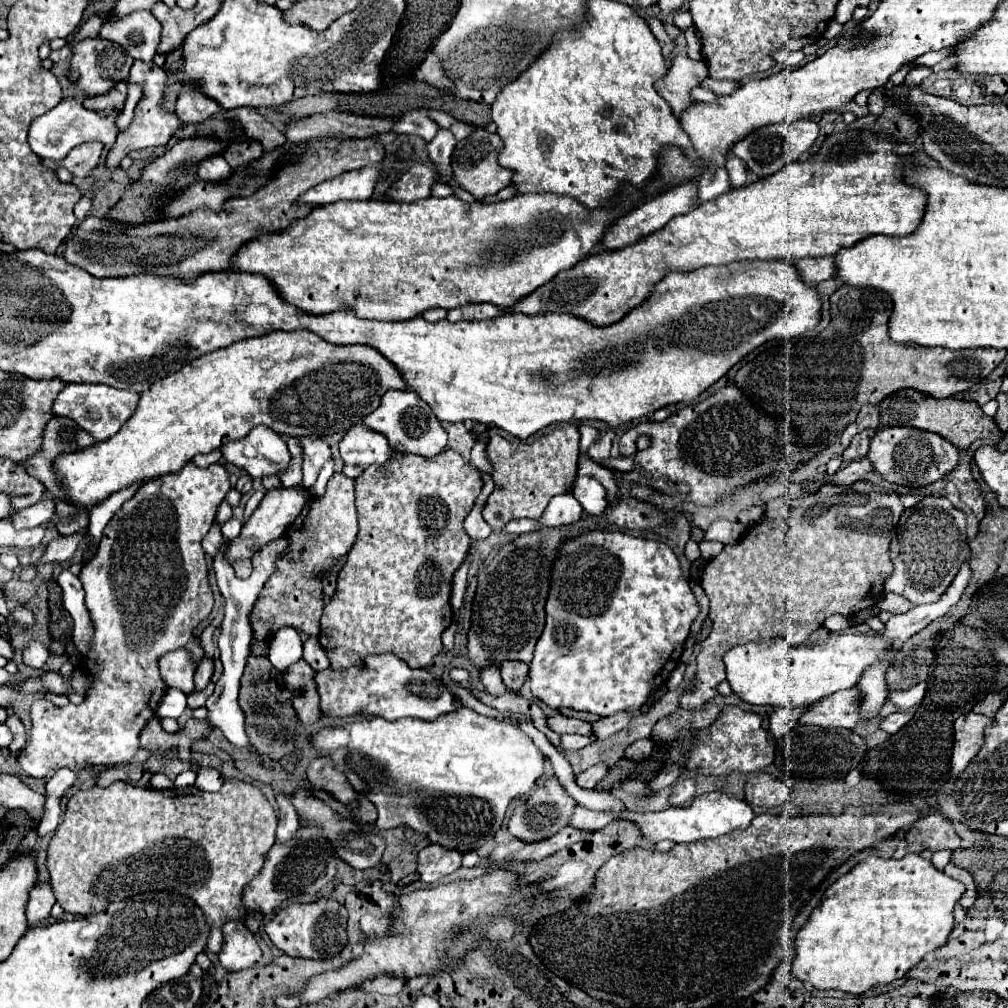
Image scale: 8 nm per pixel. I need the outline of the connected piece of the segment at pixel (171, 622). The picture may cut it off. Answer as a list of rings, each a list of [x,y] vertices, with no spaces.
[[[188,462],[188,466],[184,466],[180,472],[164,474],[164,478],[154,478],[152,482],[140,486],[108,522],[96,556],[84,564],[80,572],[88,610],[96,622],[92,654],[82,658],[80,670],[96,674],[96,686],[88,690],[86,700],[80,706],[68,704],[64,708],[56,708],[48,700],[36,700],[32,704],[30,740],[18,754],[18,764],[28,776],[44,778],[48,772],[62,766],[68,766],[74,772],[86,766],[120,766],[134,758],[138,750],[138,734],[156,714],[166,692],[166,684],[158,672],[158,658],[182,646],[192,652],[196,662],[202,658],[202,648],[198,648],[192,630],[210,614],[214,604],[206,578],[208,568],[202,538],[212,528],[218,506],[230,488],[230,476],[220,462],[208,468],[198,468],[196,464]]]

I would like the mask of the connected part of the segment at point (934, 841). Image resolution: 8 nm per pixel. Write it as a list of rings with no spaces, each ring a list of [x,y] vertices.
[[[930,812],[930,816],[920,818],[914,824],[914,828],[916,828],[914,842],[928,844],[932,852],[960,848],[960,836],[952,830],[952,826],[938,812]]]

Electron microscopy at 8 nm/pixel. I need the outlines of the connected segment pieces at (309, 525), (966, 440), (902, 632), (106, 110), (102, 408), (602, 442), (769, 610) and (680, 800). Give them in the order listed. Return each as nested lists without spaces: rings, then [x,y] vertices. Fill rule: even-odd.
[[[334,474],[328,482],[324,498],[308,500],[298,516],[298,528],[290,528],[286,536],[292,540],[292,554],[280,560],[280,570],[268,580],[252,610],[252,630],[258,640],[256,654],[266,652],[266,640],[282,626],[300,628],[304,634],[316,638],[320,634],[322,616],[322,584],[318,580],[322,570],[328,570],[336,558],[348,554],[358,534],[358,516],[354,506],[354,480],[344,474]]]
[[[898,390],[896,394],[884,398],[884,402],[880,402],[880,420],[882,426],[912,426],[936,432],[946,440],[952,440],[958,448],[968,448],[978,438],[988,438],[992,442],[998,442],[1002,438],[1002,432],[998,430],[996,422],[990,416],[986,416],[974,400],[940,400],[918,390]]]
[[[971,550],[968,552],[964,566],[958,570],[954,582],[950,584],[950,588],[946,590],[944,596],[940,596],[934,604],[920,604],[910,608],[904,614],[894,614],[884,628],[884,636],[888,638],[888,642],[892,642],[892,646],[900,646],[904,644],[910,636],[914,636],[916,632],[924,630],[930,622],[934,622],[936,618],[944,616],[962,596],[964,588],[968,586],[970,578],[972,578],[972,570],[970,570],[969,561],[971,558]]]
[[[120,82],[120,84],[116,84],[116,88],[114,88],[112,92],[102,94],[100,98],[86,98],[86,100],[84,100],[84,106],[86,106],[88,110],[100,112],[100,114],[110,114],[110,112],[124,110],[126,98],[128,98],[126,82]]]
[[[66,384],[64,390],[58,394],[58,398],[52,404],[52,412],[56,416],[68,416],[78,426],[84,426],[84,430],[90,430],[94,440],[110,438],[120,430],[124,420],[132,414],[134,406],[138,402],[138,392],[132,390],[118,390],[106,384]]]
[[[600,432],[600,440],[590,448],[590,458],[596,462],[596,464],[602,464],[606,460],[610,460],[610,444],[612,444],[612,438],[614,438],[614,432]]]
[[[860,480],[848,486],[842,484],[824,484],[820,490],[804,498],[780,498],[766,504],[762,520],[746,532],[746,536],[732,544],[708,562],[702,572],[700,586],[704,588],[710,600],[710,620],[712,632],[700,644],[696,682],[690,692],[680,696],[680,708],[696,710],[704,708],[718,692],[716,686],[726,678],[724,654],[726,650],[746,644],[762,642],[772,638],[784,638],[790,644],[808,644],[808,634],[814,632],[826,616],[844,614],[850,616],[858,610],[864,610],[878,602],[884,586],[882,576],[892,572],[892,562],[888,558],[888,542],[894,536],[898,518],[904,506],[898,492],[890,492],[872,482]]]
[[[682,778],[682,780],[678,780],[678,782],[674,784],[670,802],[672,802],[672,806],[680,806],[680,804],[684,804],[686,800],[694,798],[694,794],[696,794],[696,792],[694,792],[694,778]]]

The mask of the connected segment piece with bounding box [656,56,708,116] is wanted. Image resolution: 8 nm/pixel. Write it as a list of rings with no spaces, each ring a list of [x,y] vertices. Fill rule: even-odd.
[[[674,56],[664,78],[656,82],[656,90],[668,100],[674,114],[678,116],[684,108],[692,104],[690,90],[708,76],[706,62],[692,60],[688,56]]]

